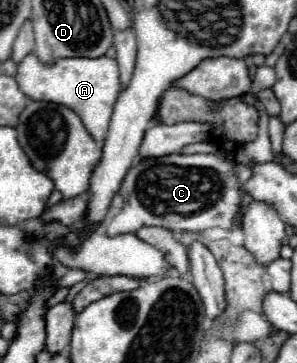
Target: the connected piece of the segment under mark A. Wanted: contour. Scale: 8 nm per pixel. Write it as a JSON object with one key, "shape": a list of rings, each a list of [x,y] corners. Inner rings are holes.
{"shape":[[[28,55],[18,65],[16,83],[22,89],[22,93],[34,101],[58,103],[58,105],[66,105],[68,109],[76,111],[76,115],[80,115],[86,131],[96,141],[102,143],[106,139],[110,115],[112,115],[114,103],[120,93],[120,73],[118,73],[116,59],[72,57],[72,59],[58,59],[56,63],[52,63],[52,67],[48,67],[44,63],[40,63],[34,55]]]}

